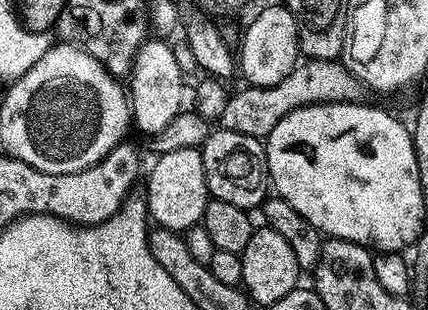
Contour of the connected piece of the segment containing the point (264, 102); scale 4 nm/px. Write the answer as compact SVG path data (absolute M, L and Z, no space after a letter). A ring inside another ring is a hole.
M308 60L293 68L282 82L272 88L245 87L246 90L229 97L220 119L221 127L264 138L286 113L306 104L349 103L357 101L362 86L349 69L338 60Z

